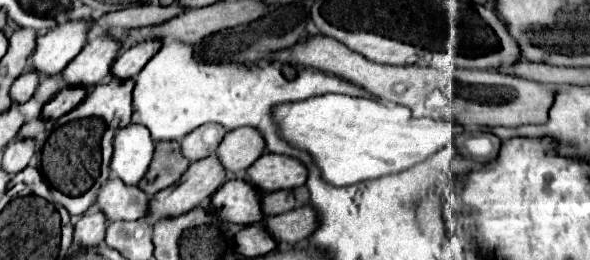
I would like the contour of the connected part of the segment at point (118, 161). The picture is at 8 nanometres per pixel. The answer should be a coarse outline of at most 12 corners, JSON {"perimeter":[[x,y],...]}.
{"perimeter":[[145,126],[113,138],[111,174],[137,184],[153,158]]}

